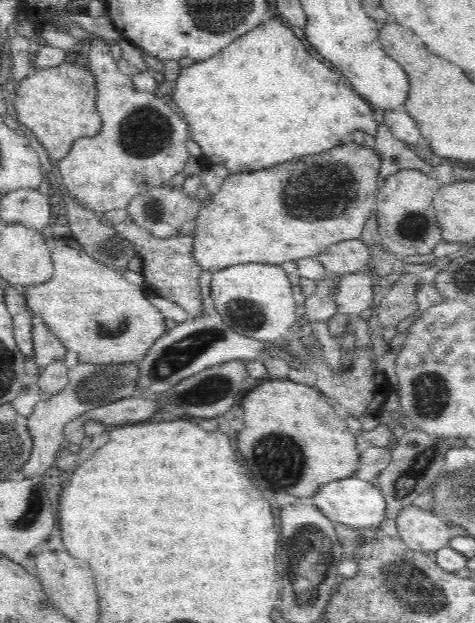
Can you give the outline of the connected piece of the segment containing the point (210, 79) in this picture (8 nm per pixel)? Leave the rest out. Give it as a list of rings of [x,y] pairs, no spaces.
[[[266,19],[266,23],[260,24],[242,35],[239,39],[236,39],[231,45],[228,45],[226,49],[222,49],[220,53],[217,53],[212,59],[208,61],[199,61],[182,68],[174,81],[172,101],[178,105],[183,111],[183,118],[189,125],[189,131],[192,141],[196,141],[202,150],[202,158],[207,165],[214,165],[218,163],[223,165],[228,173],[244,173],[256,171],[256,169],[264,169],[264,167],[270,167],[270,165],[278,165],[278,163],[284,163],[284,161],[290,161],[290,159],[296,159],[296,157],[302,157],[302,155],[312,155],[312,153],[326,152],[327,149],[335,148],[337,145],[343,143],[348,133],[352,131],[360,130],[368,135],[376,135],[376,120],[372,116],[372,108],[366,103],[366,99],[358,94],[350,85],[344,85],[342,83],[342,77],[334,73],[334,69],[328,69],[324,67],[318,59],[310,57],[310,53],[306,51],[306,47],[302,45],[294,32],[290,30],[289,26],[278,19]]]

